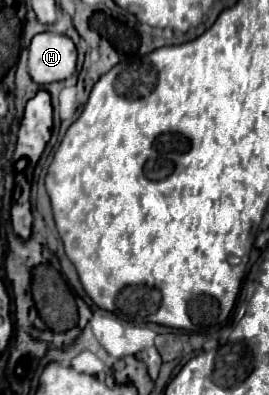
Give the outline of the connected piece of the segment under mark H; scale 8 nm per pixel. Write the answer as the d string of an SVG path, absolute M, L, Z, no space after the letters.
M43 32L29 44L29 74L37 84L67 80L77 66L77 48L71 38Z

